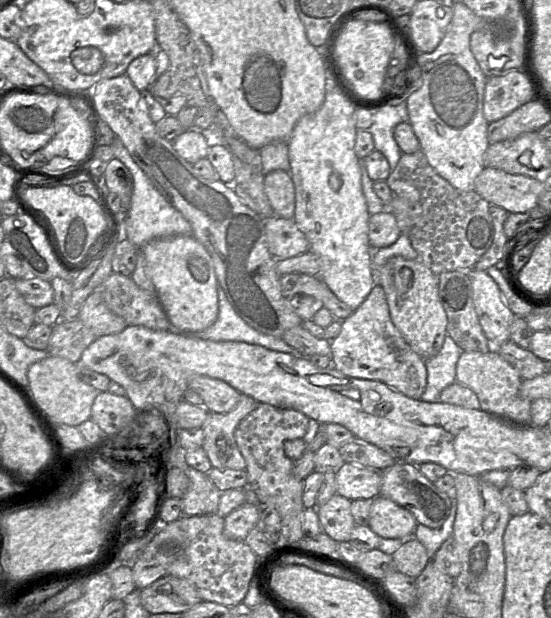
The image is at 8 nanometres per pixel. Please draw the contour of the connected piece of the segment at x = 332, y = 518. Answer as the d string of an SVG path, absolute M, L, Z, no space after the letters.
M336 493L328 502L316 507L322 530L337 542L349 541L351 531L356 526L351 502Z

